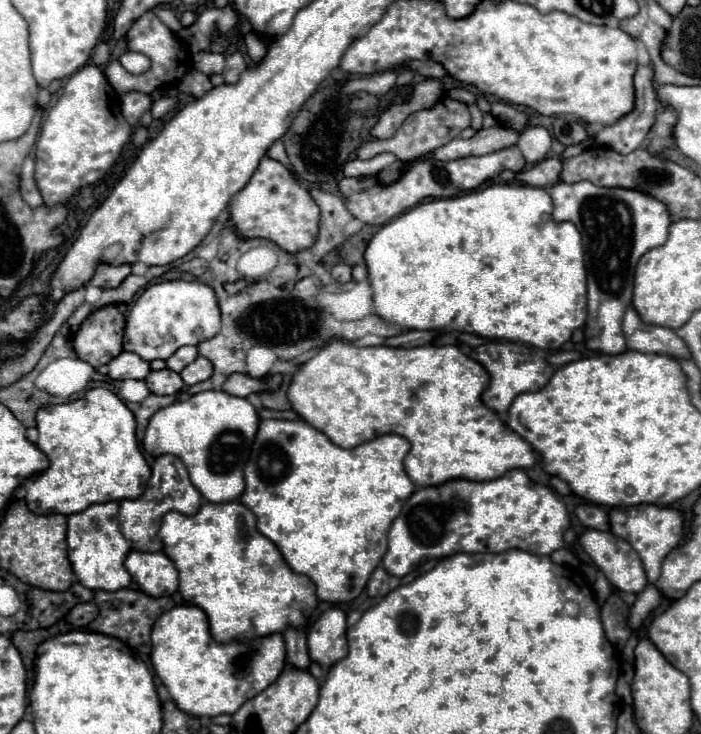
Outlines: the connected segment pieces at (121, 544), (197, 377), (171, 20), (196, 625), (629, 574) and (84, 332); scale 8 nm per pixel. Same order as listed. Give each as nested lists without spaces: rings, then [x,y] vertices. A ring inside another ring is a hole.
[[[104,502],[68,516],[68,560],[82,586],[90,590],[116,592],[130,584],[130,574],[124,568],[124,558],[132,544],[118,528],[118,502]]]
[[[198,356],[192,364],[188,364],[188,366],[180,372],[180,376],[182,376],[184,384],[194,386],[194,384],[204,382],[204,380],[208,380],[208,378],[212,376],[212,364],[210,364],[206,358]]]
[[[158,6],[154,12],[158,14],[158,18],[160,18],[172,32],[178,32],[178,30],[182,28],[182,26],[180,26],[180,20],[176,18],[176,14],[174,14],[172,10],[166,10],[166,8],[160,8],[160,6]]]
[[[174,606],[152,628],[152,666],[180,710],[192,716],[234,714],[246,700],[272,684],[284,668],[282,634],[220,644],[208,630],[208,618],[198,606]]]
[[[586,530],[578,536],[584,552],[618,590],[638,594],[648,584],[644,564],[630,544],[610,532]]]
[[[102,306],[94,310],[74,336],[74,350],[78,358],[86,360],[94,368],[108,364],[122,352],[122,328],[124,316],[116,306]]]

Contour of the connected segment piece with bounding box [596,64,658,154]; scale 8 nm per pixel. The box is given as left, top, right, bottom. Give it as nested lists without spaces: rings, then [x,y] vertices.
[[[638,66],[634,76],[634,90],[636,90],[636,106],[630,114],[620,118],[616,124],[606,126],[596,136],[596,142],[618,152],[630,154],[636,148],[644,146],[644,140],[656,120],[658,112],[658,96],[656,96],[656,82],[654,82],[654,68]]]

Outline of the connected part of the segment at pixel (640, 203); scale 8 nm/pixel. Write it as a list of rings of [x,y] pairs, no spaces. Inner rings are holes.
[[[558,182],[550,188],[550,196],[554,202],[554,220],[574,222],[584,240],[584,258],[588,272],[584,330],[586,348],[608,356],[622,354],[628,348],[622,334],[622,316],[626,304],[620,300],[632,300],[634,268],[640,256],[666,242],[668,226],[672,222],[668,208],[644,192],[628,188],[604,188],[592,182]]]

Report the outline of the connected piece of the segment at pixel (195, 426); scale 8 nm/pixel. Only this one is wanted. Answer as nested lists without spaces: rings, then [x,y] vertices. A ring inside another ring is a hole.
[[[206,390],[184,402],[160,408],[148,422],[142,446],[152,456],[178,456],[186,464],[192,484],[208,502],[232,502],[244,492],[242,470],[258,422],[260,416],[246,398],[230,396],[222,390]]]

